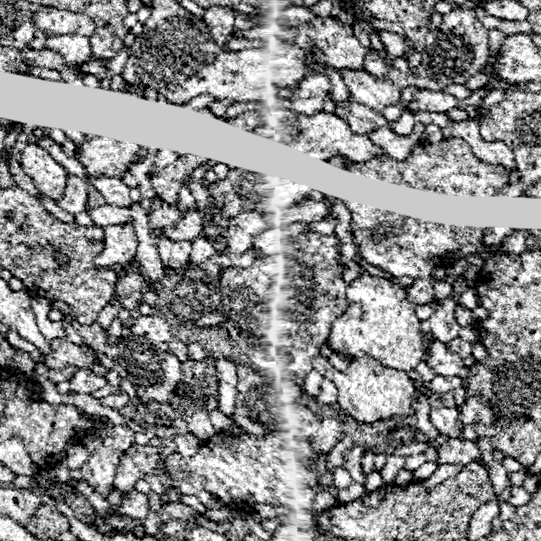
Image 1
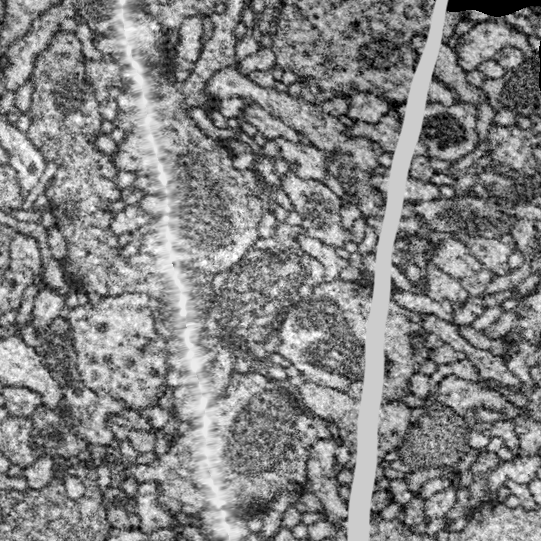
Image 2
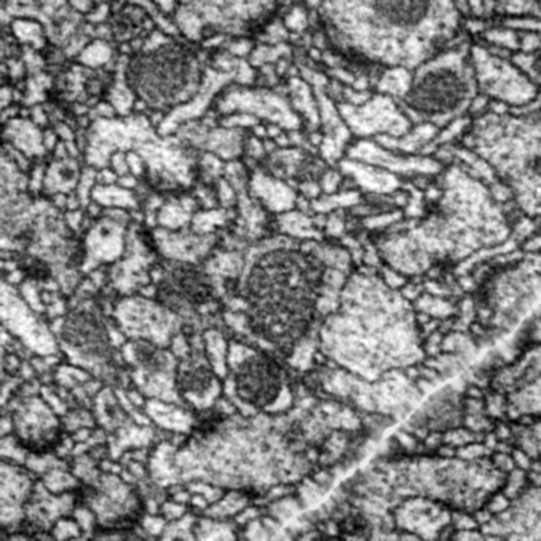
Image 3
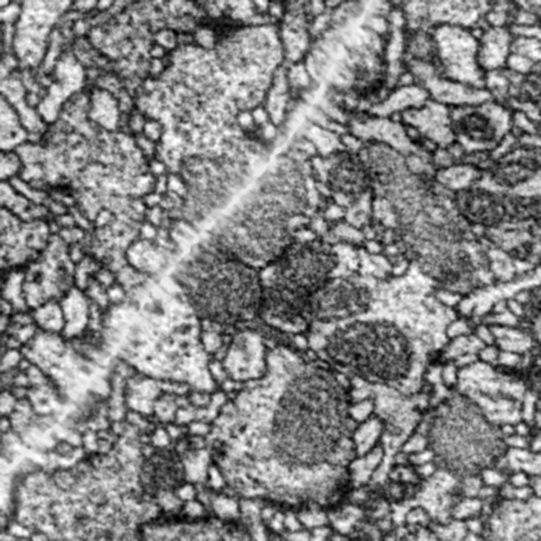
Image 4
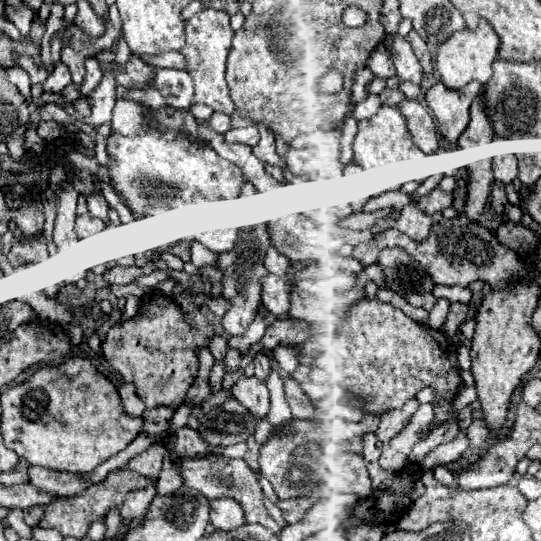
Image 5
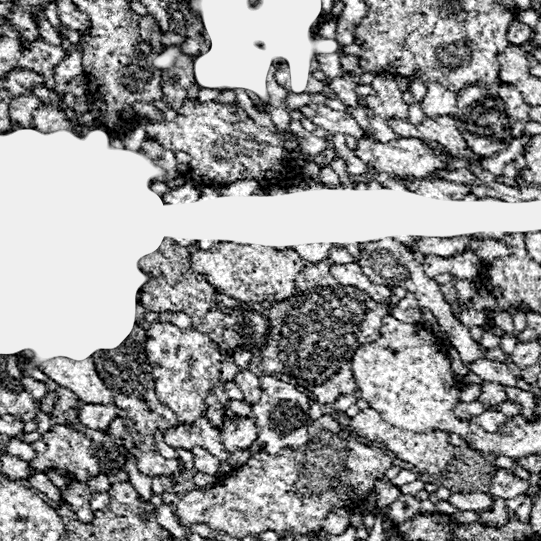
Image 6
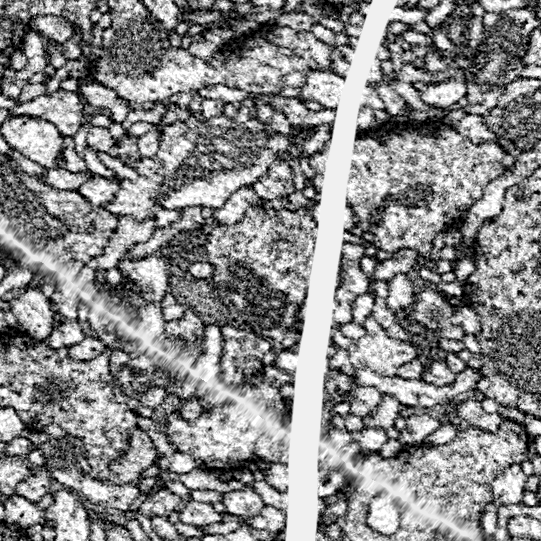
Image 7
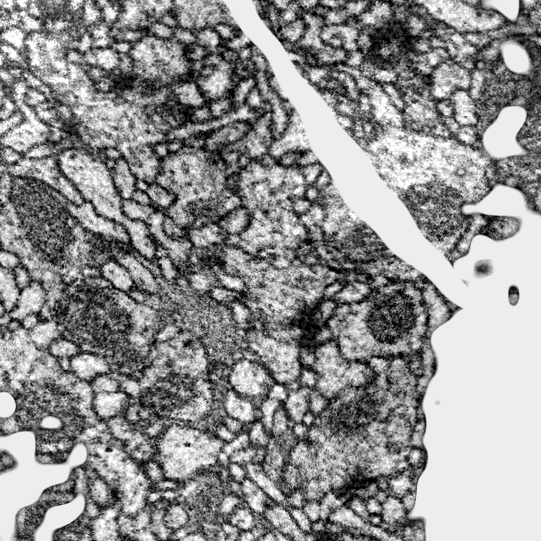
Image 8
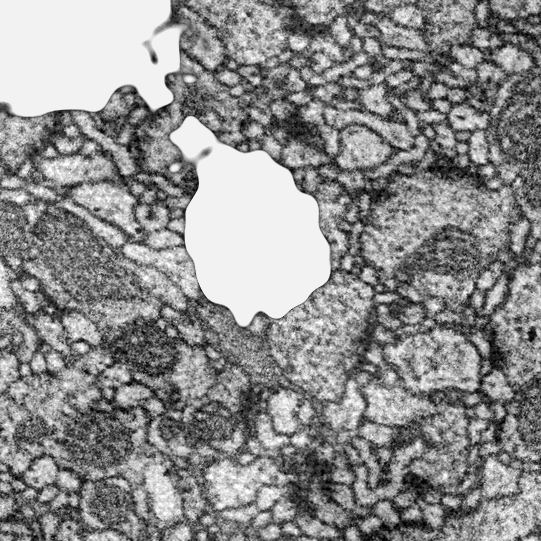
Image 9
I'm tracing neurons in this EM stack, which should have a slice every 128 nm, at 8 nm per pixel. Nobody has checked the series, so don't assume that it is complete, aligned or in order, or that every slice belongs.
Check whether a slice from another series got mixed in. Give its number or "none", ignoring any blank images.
5

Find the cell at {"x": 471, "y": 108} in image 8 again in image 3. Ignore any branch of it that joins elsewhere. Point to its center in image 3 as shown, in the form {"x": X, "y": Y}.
{"x": 422, "y": 133}

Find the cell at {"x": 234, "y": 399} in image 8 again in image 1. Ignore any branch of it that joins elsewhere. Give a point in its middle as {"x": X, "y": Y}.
{"x": 227, "y": 373}

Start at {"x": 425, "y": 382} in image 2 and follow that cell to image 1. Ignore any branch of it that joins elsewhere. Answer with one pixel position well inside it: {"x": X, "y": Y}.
{"x": 443, "y": 324}

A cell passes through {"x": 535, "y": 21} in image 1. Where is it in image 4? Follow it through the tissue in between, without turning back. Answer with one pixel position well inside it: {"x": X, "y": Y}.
{"x": 532, "y": 48}

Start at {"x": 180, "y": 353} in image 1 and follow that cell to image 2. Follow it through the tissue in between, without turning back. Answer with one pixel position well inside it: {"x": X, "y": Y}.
{"x": 158, "y": 417}

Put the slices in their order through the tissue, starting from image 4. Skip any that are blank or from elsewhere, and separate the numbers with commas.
4, 2, 6, 3, 1, 7, 9, 8

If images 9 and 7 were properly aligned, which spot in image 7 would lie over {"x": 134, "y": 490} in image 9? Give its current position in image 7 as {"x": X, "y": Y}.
{"x": 91, "y": 441}

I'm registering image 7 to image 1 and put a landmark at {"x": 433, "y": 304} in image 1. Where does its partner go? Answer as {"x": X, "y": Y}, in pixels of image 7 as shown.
{"x": 435, "y": 274}

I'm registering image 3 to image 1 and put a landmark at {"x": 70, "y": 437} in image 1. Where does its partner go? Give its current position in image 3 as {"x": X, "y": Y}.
{"x": 65, "y": 418}

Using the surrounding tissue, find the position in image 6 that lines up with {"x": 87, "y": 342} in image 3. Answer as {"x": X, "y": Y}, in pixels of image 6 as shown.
{"x": 120, "y": 377}

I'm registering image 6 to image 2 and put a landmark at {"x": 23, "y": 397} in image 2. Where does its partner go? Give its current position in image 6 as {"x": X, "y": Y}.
{"x": 91, "y": 418}

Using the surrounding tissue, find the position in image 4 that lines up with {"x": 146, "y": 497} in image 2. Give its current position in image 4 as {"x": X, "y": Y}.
{"x": 187, "y": 474}

